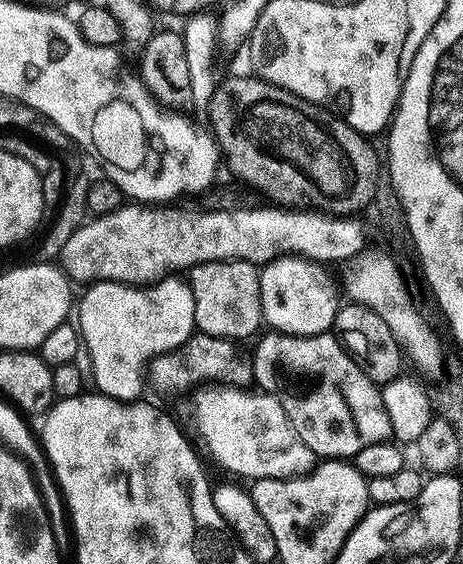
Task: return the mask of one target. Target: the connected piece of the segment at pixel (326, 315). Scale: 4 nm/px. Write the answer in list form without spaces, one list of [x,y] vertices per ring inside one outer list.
[[[281,256],[261,269],[262,314],[271,329],[290,336],[315,336],[330,332],[340,307],[340,284],[330,277],[331,269],[303,256]]]

